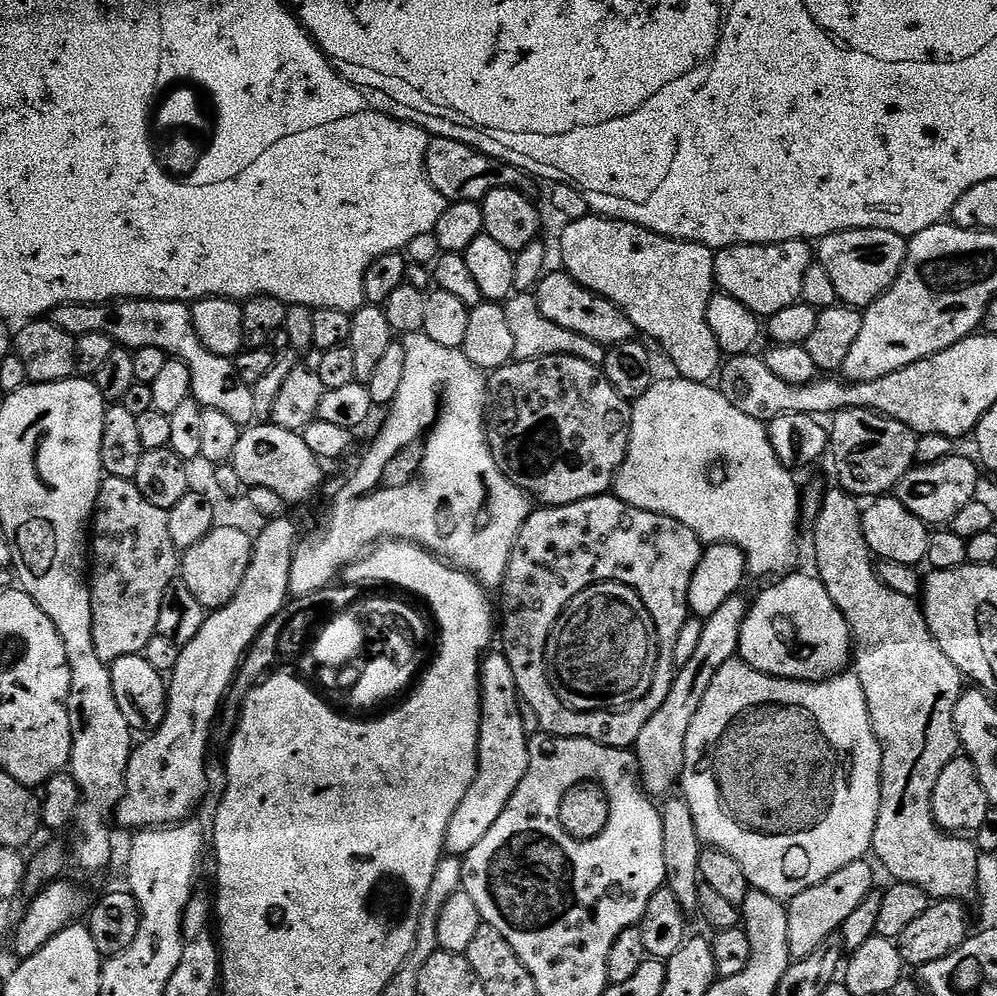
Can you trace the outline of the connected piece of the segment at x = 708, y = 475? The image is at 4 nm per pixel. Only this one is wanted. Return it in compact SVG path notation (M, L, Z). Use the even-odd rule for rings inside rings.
M675 378L676 380L657 379L646 390L642 398L638 398L631 405L632 409L632 433L628 443L628 453L622 462L622 466L616 472L614 481L614 494L622 502L634 506L638 510L650 510L654 514L662 514L682 522L682 526L690 529L700 540L701 545L709 544L733 544L742 550L744 563L749 569L752 568L788 568L796 560L796 539L800 536L800 498L802 495L801 485L796 485L793 473L782 462L778 462L778 454L774 454L774 446L770 446L768 429L765 421L750 418L750 414L742 414L742 410L734 410L730 402L722 395L719 387L711 383L695 384L692 380Z

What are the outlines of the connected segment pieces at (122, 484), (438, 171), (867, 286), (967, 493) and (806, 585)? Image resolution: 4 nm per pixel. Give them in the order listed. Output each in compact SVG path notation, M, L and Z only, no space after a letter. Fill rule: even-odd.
M105 475L100 482L100 493L96 499L96 514L94 517L94 535L90 540L90 587L92 589L92 629L94 630L94 650L102 662L111 665L118 658L127 656L139 656L150 642L150 638L158 635L158 613L162 611L162 594L166 594L166 586L170 586L177 579L180 571L181 553L174 546L174 538L170 538L170 522L165 509L153 506L151 502L138 490L135 480L126 478L114 478Z
M433 137L427 146L424 159L428 180L432 186L449 203L480 202L490 190L498 188L525 189L529 177L512 164L503 160L493 160L484 152L479 152L468 144L460 143L456 139Z
M855 228L849 232L835 232L825 236L818 244L818 263L830 274L839 303L849 308L866 309L872 305L892 283L904 265L908 253L908 240L890 230Z
M953 454L942 462L914 466L896 484L894 495L921 522L929 526L951 525L954 514L972 500L977 499L976 487L980 484L981 469L975 459ZM936 524L936 525L935 525Z
M793 571L791 574L788 574L788 575L793 574L793 576L788 576L785 578L785 580L780 580L777 582L777 584L770 585L769 588L766 589L765 592L762 593L761 596L757 598L756 604L754 600L754 603L751 605L751 607L749 607L748 613L746 614L746 618L742 622L742 630L740 631L740 650L738 653L739 659L743 661L743 663L749 664L749 666L751 666L754 670L758 670L759 672L765 672L766 675L768 676L776 676L779 680L810 680L815 682L818 680L826 680L830 676L841 675L841 673L843 673L845 669L849 667L850 661L853 659L853 656L854 656L854 649L852 646L852 632L848 628L848 623L846 622L846 618L844 617L844 615L840 613L840 611L838 610L838 606L830 598L830 594L826 594L826 586L824 585L824 583L821 582L819 576L815 574L809 574L809 576L807 576L807 574L804 572L796 572L796 573L795 572L796 571Z

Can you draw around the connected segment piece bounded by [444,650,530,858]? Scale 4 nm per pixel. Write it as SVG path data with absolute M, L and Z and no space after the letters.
M489 651L480 666L480 741L476 777L466 798L462 798L454 812L454 818L450 818L444 843L449 856L463 858L486 838L490 826L502 818L502 810L506 810L510 798L514 798L514 790L518 790L518 782L522 782L526 774L530 738L522 730L521 703L510 662L506 662L503 651Z

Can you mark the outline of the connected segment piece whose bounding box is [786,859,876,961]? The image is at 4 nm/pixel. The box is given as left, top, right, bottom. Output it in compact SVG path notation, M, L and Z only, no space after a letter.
M867 859L850 862L850 866L842 866L842 870L837 870L835 874L830 874L830 878L818 882L818 886L810 886L810 890L802 890L802 894L787 901L786 923L793 961L810 958L810 954L814 954L814 950L818 950L818 946L830 938L830 934L843 929L846 918L850 918L850 914L854 914L854 910L862 906L862 902L873 892L875 884L872 883L876 876L868 863Z

